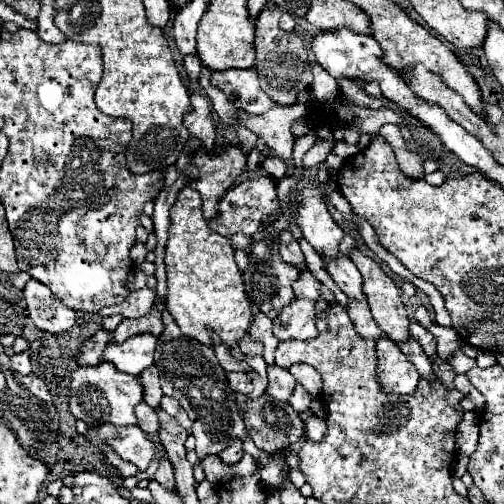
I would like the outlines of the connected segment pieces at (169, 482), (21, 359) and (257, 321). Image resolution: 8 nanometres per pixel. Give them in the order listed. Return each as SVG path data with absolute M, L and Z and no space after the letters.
M161 457L159 459L159 467L157 467L157 471L155 471L155 477L153 477L155 481L159 481L161 485L165 485L167 489L175 489L175 477L173 477L173 467L171 467L171 463L165 459L165 457Z
M23 351L23 353L15 353L11 357L11 367L21 373L21 375L29 375L31 373L31 361L29 361L29 353Z
M257 313L257 315L253 317L251 327L249 327L249 335L251 335L253 339L263 341L263 347L265 347L263 357L265 357L265 363L267 363L267 365L273 365L273 363L275 363L275 361L273 361L273 355L275 355L275 349L277 349L277 345L279 345L279 341L275 339L271 327L273 327L271 319L269 319L267 315L263 315L263 313Z

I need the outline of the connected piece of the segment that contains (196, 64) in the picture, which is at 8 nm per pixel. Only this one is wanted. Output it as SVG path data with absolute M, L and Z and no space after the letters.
M187 55L183 67L185 67L189 79L191 79L191 81L197 81L197 77L199 77L199 73L201 73L201 61L199 61L199 57L197 57L197 55Z

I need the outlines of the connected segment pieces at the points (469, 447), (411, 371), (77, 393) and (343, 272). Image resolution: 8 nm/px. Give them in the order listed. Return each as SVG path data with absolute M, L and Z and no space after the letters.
M471 411L463 415L463 421L457 427L457 451L461 455L473 455L479 437L479 417Z
M389 337L377 341L379 353L379 383L387 393L415 393L419 373L417 367L405 359L399 345Z
M99 363L95 367L79 367L71 373L69 383L69 411L75 419L85 421L89 427L113 423L113 425L135 425L135 405L143 401L143 387L139 377L117 371L113 363Z
M339 253L339 259L335 259L335 261L325 259L325 269L327 269L327 273L331 275L331 279L339 285L339 289L341 289L349 299L365 301L365 295L363 295L363 291L361 291L363 279L361 279L355 263L353 263L347 255Z

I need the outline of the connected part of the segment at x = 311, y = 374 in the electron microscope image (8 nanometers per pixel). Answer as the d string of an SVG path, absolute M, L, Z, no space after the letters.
M291 365L289 371L297 379L297 383L301 383L305 387L305 391L311 397L319 397L321 395L323 381L321 381L321 375L311 365Z

